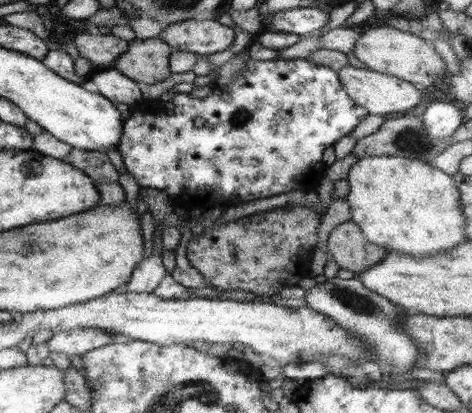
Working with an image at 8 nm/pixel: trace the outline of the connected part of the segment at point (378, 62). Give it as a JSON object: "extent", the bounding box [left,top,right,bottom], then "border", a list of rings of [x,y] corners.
{"extent":[353,26,449,90],"border":[[[388,26],[363,29],[354,44],[353,53],[361,62],[365,63],[367,69],[373,72],[399,77],[407,82],[417,84],[417,86],[423,86],[423,88],[427,86],[430,90],[440,87],[444,78],[449,74],[445,59],[437,52],[431,41]]]}

